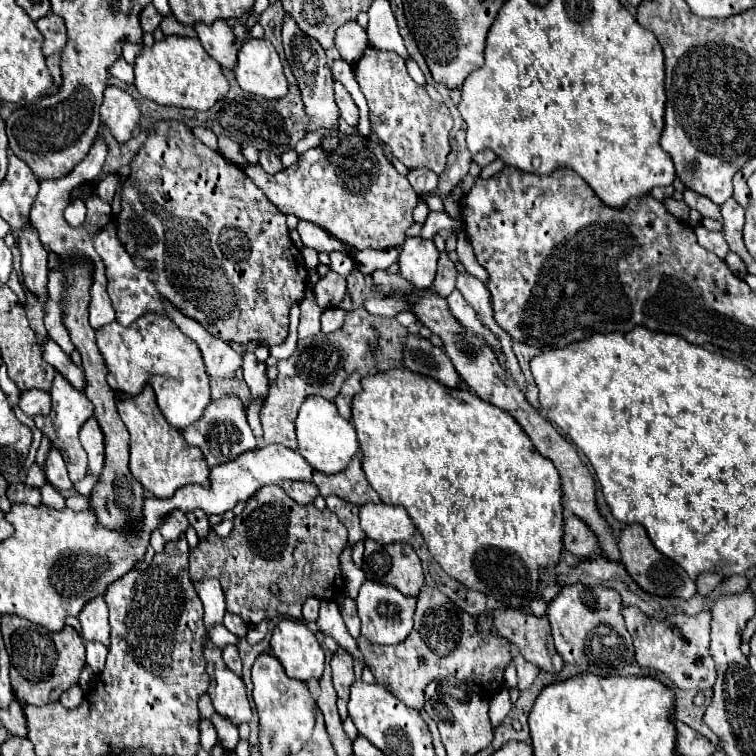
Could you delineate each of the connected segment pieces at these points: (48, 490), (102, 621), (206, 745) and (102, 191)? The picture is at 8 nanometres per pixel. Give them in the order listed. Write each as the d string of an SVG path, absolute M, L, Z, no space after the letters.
M45 484L41 488L41 496L43 496L43 504L45 506L51 506L55 510L63 510L65 508L65 496L57 488L53 488L51 484Z
M97 596L81 610L79 622L83 626L85 640L95 640L109 648L109 620L107 620L107 604L103 596Z
M201 720L201 746L207 754L211 754L211 748L219 742L217 738L217 730L211 724L211 720Z
M119 172L107 174L107 176L97 184L97 196L104 202L112 202L115 197L115 192L117 192L119 182L121 182Z

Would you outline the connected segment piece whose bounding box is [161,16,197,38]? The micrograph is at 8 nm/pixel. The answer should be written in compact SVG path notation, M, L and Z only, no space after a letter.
M165 16L165 18L163 18L163 22L161 22L161 30L165 32L165 36L177 34L177 36L193 36L193 38L197 38L193 26L183 26L183 24L179 24L173 16Z

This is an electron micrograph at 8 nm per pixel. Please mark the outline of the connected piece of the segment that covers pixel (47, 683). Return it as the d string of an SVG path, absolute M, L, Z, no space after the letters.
M5 614L1 620L1 630L7 654L11 658L9 678L17 700L25 704L43 706L59 700L59 696L67 688L77 684L79 674L85 666L85 644L73 628L65 626L59 632L51 632L45 626L33 624L25 618Z

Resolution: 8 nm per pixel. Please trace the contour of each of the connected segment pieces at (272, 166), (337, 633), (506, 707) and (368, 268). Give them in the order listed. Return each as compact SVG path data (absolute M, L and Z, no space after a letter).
M269 150L259 152L259 164L261 164L261 166L263 166L263 170L265 170L265 172L269 172L269 174L277 174L279 170L283 170L281 158L279 158L279 156L275 156L275 154L271 154Z
M323 600L321 602L321 614L317 618L317 626L321 632L325 632L327 636L335 638L339 646L343 646L345 650L349 650L351 654L355 654L359 660L363 660L357 644L355 644L355 638L351 638L351 634L347 632L345 628L345 622L339 614L339 608L333 600Z
M503 688L493 700L491 700L491 708L489 708L489 718L491 718L491 724L493 724L493 728L497 728L503 720L505 720L505 716L509 714L509 710L511 710L511 700L509 700L509 690L507 688Z
M398 248L387 251L366 249L352 253L355 267L363 274L372 274L375 270L385 270L399 259Z

